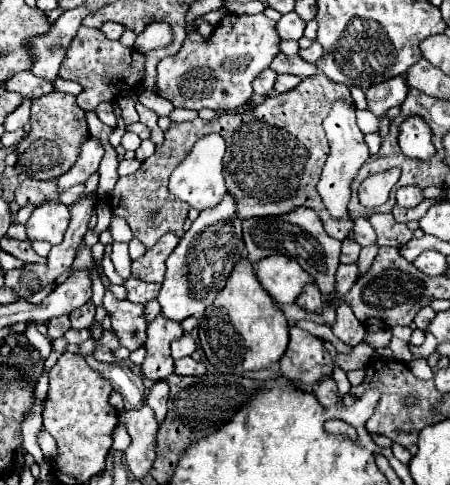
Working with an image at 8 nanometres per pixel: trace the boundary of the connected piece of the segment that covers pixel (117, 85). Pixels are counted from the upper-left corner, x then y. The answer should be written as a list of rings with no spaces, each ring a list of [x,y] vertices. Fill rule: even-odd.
[[[80,26],[76,38],[72,40],[66,58],[60,68],[62,78],[78,82],[84,90],[78,94],[78,106],[86,112],[94,112],[102,102],[114,102],[120,92],[138,92],[144,80],[146,56],[136,48],[126,48],[120,40],[108,40],[100,30]]]

